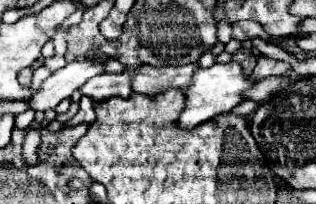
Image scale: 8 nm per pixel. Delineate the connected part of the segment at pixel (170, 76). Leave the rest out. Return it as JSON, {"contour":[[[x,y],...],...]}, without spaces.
{"contour":[[[188,63],[180,67],[168,65],[160,69],[152,65],[142,65],[140,73],[136,73],[136,77],[132,79],[132,89],[144,95],[156,95],[172,87],[186,89],[192,83],[192,75],[196,73],[196,69],[198,69],[196,63]]]}

